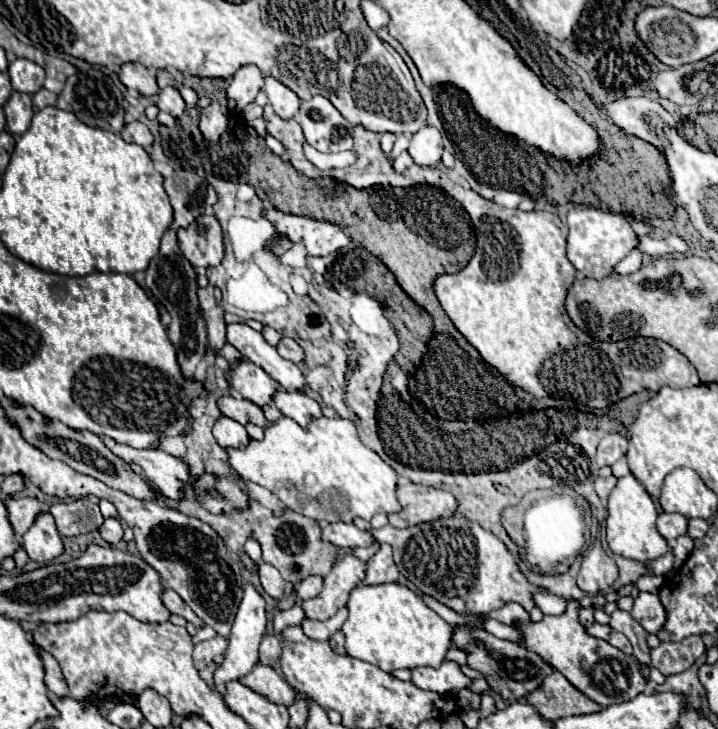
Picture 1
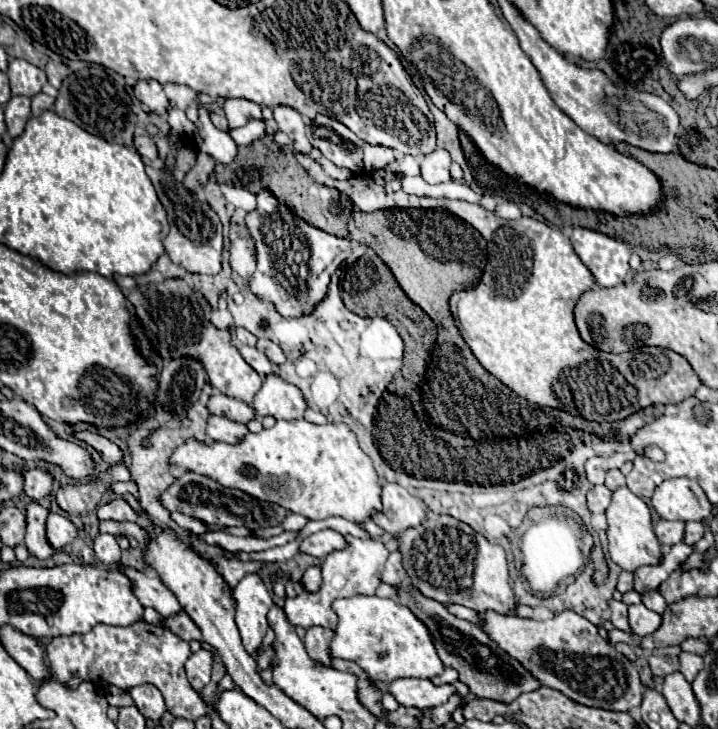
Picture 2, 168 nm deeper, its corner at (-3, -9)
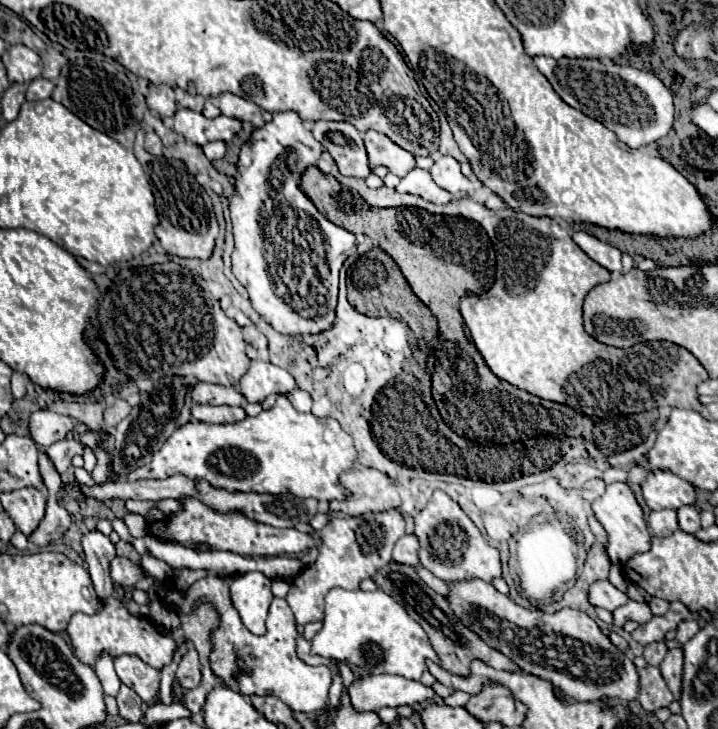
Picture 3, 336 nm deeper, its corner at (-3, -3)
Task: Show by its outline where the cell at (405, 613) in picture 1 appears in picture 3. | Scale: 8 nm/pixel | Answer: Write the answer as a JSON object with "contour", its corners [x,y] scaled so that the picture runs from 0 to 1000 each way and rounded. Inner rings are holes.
{"contour":[[[465,807],[457,812],[448,864],[437,870],[432,897],[479,908],[496,927],[554,925],[568,933],[585,933],[593,919],[593,903],[610,903],[607,894],[602,894],[588,859],[529,807],[521,812]]]}

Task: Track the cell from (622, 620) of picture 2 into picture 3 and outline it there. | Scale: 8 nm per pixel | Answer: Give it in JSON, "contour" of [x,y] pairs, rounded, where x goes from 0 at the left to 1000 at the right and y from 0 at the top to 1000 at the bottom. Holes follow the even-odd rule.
{"contour":[[[833,796],[822,804],[819,809],[819,823],[825,831],[836,831],[836,834],[844,834],[844,837],[858,837],[861,831],[872,829],[877,820],[864,812],[861,807],[855,807],[850,801],[850,796]]]}

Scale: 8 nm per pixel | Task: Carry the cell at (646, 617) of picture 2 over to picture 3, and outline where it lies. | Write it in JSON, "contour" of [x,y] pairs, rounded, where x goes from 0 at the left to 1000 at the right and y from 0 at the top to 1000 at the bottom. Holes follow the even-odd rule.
{"contour":[[[875,823],[869,831],[858,834],[852,840],[852,845],[855,845],[855,859],[869,859],[875,850],[886,850],[886,853],[897,856],[897,853],[903,853],[908,848],[908,840],[905,840],[900,826]]]}

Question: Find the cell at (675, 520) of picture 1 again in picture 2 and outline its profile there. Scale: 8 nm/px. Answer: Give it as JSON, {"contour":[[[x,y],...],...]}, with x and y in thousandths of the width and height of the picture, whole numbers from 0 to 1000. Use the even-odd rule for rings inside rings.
{"contour":[[[919,713],[919,716],[911,722],[911,730],[914,730],[919,746],[922,746],[925,752],[930,752],[930,749],[947,746],[947,743],[953,741],[953,716],[947,716],[947,713],[939,713],[939,716],[933,716],[933,713]]]}

